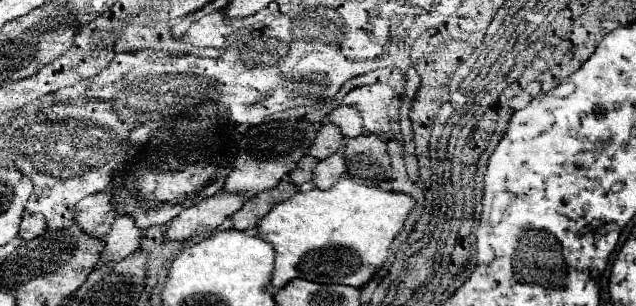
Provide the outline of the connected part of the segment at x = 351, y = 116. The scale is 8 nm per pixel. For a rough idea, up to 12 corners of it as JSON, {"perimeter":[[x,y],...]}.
{"perimeter":[[338,106],[328,118],[344,138],[364,132],[360,112],[354,106]]}

